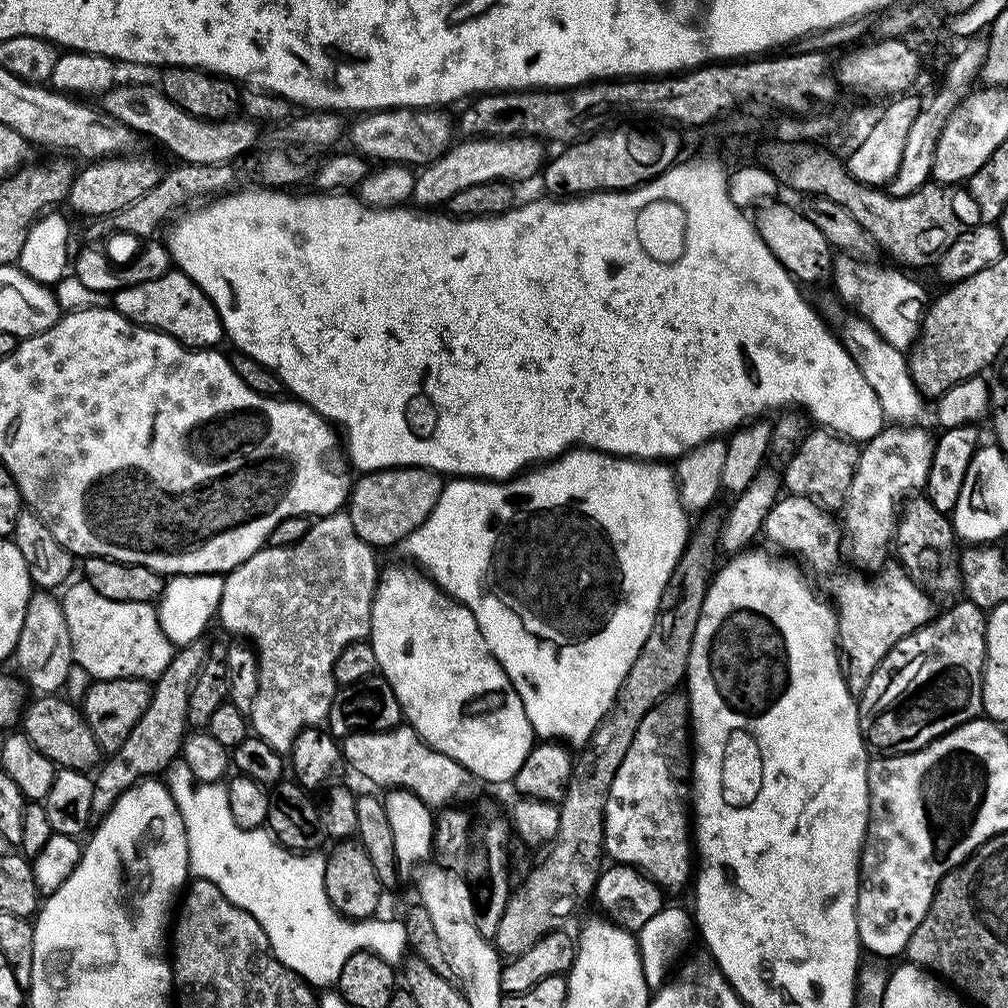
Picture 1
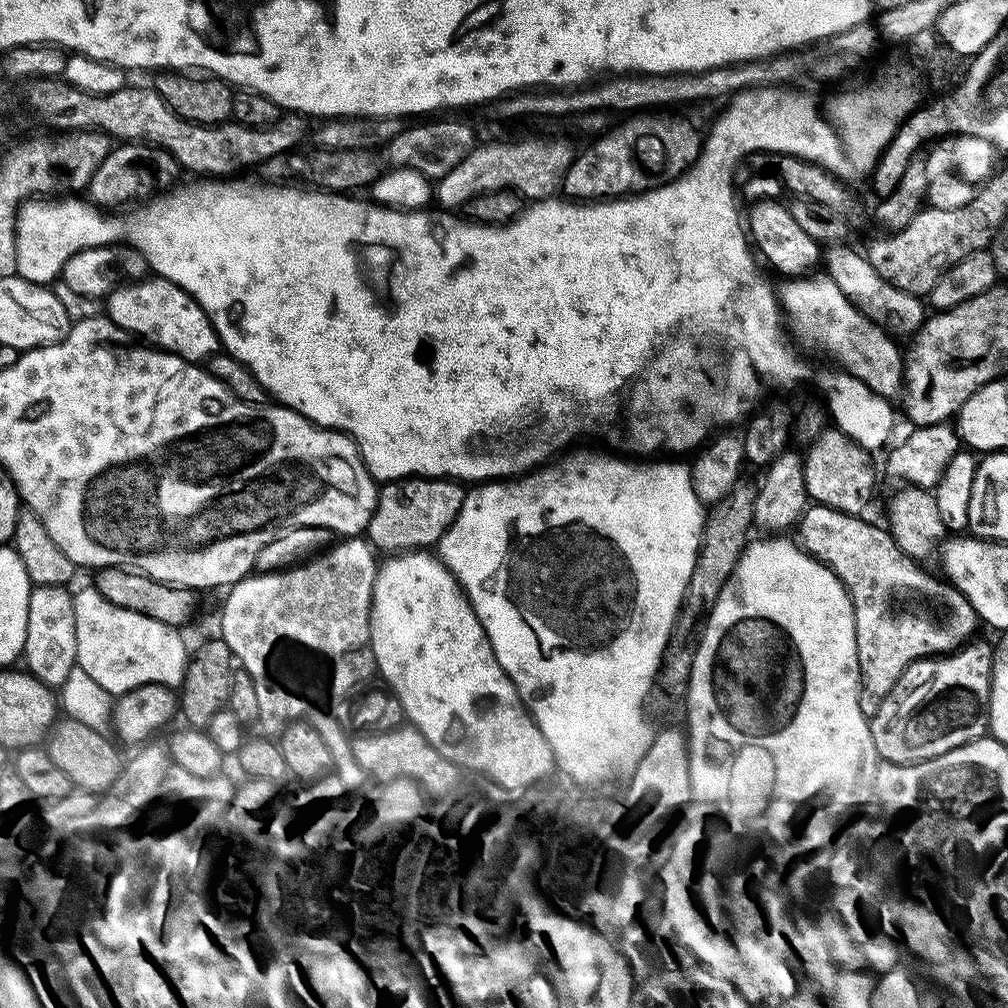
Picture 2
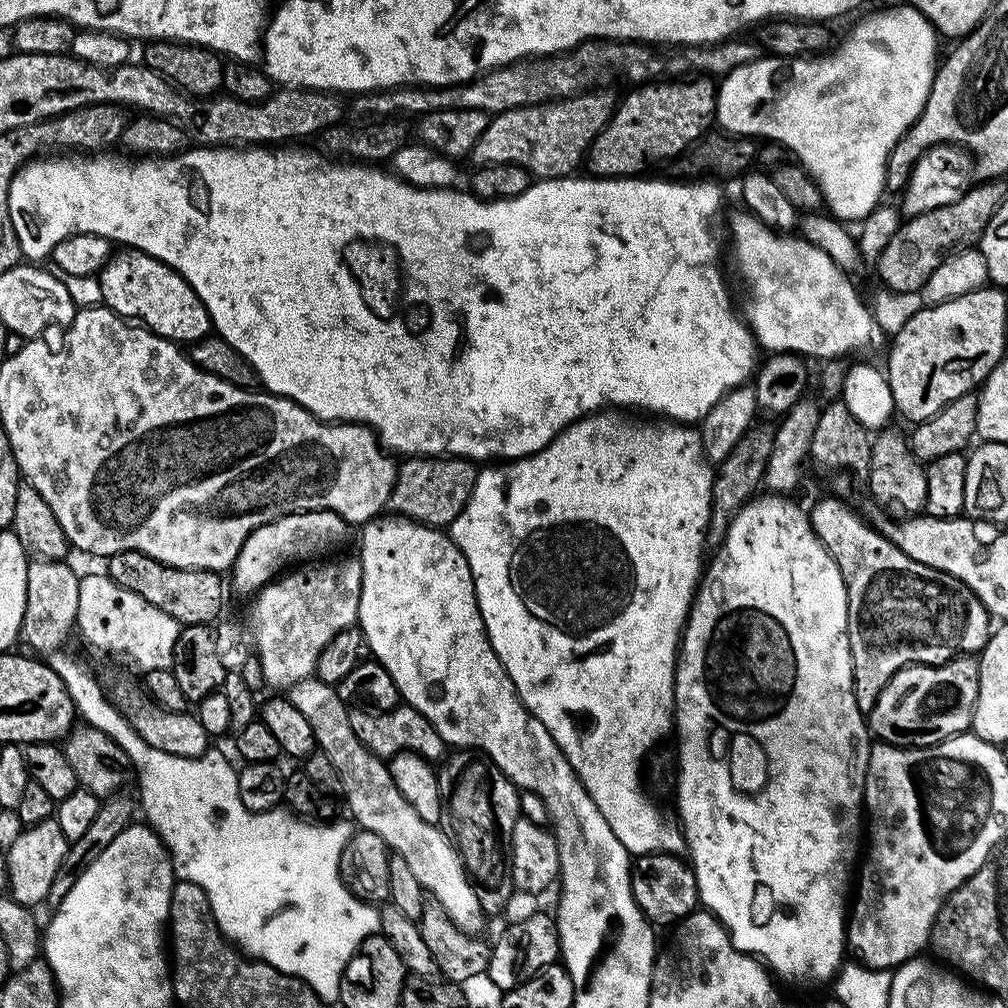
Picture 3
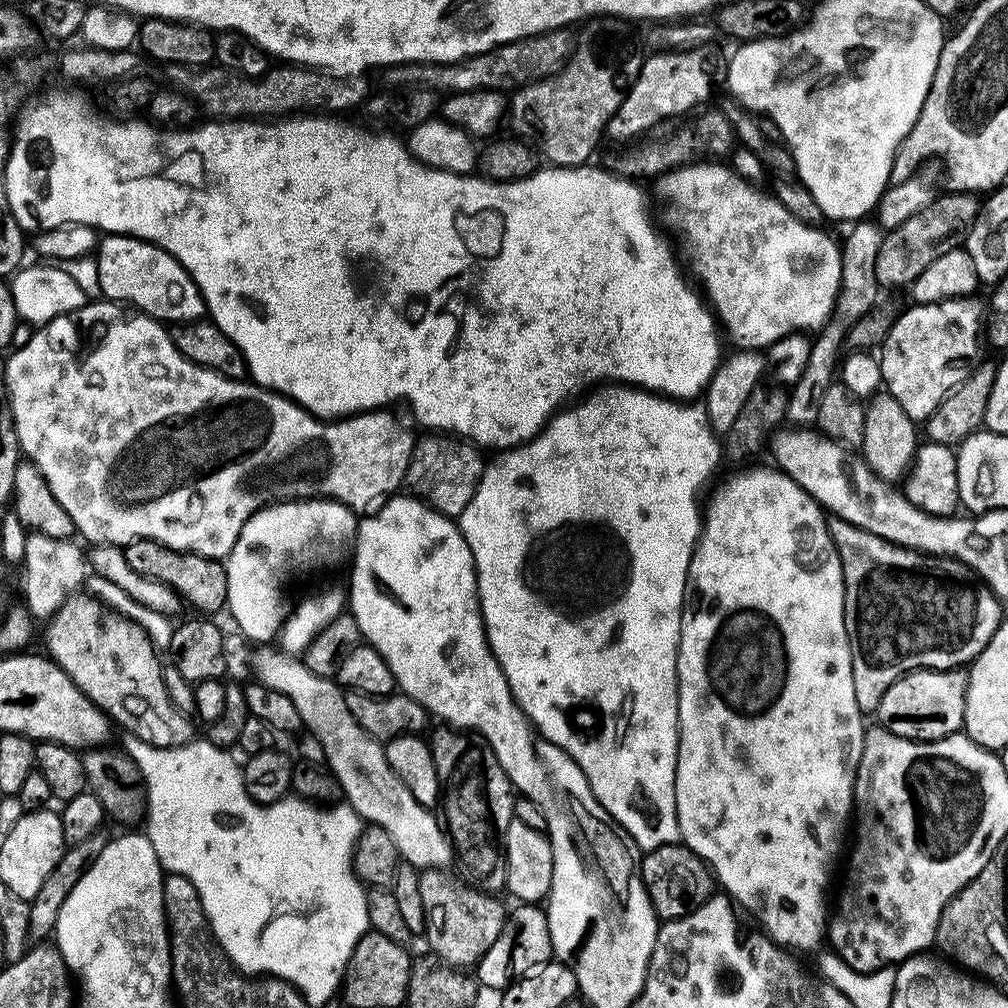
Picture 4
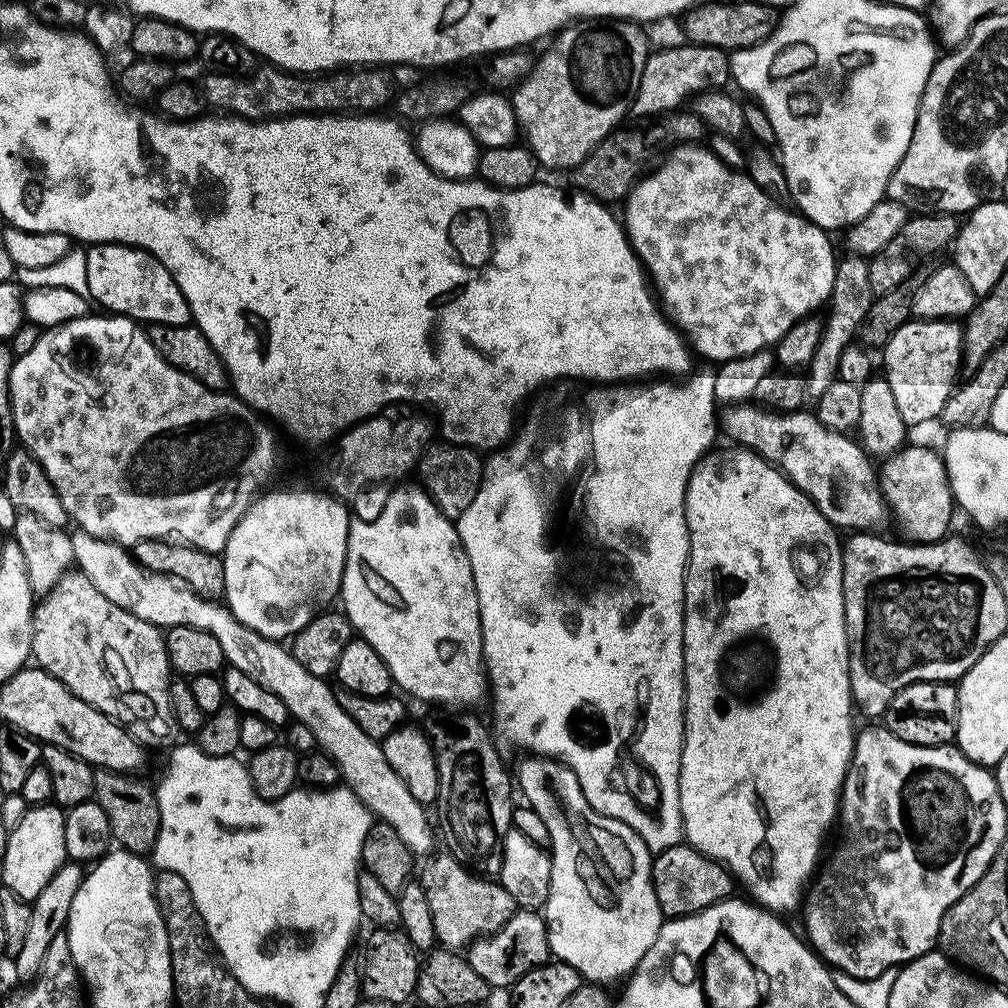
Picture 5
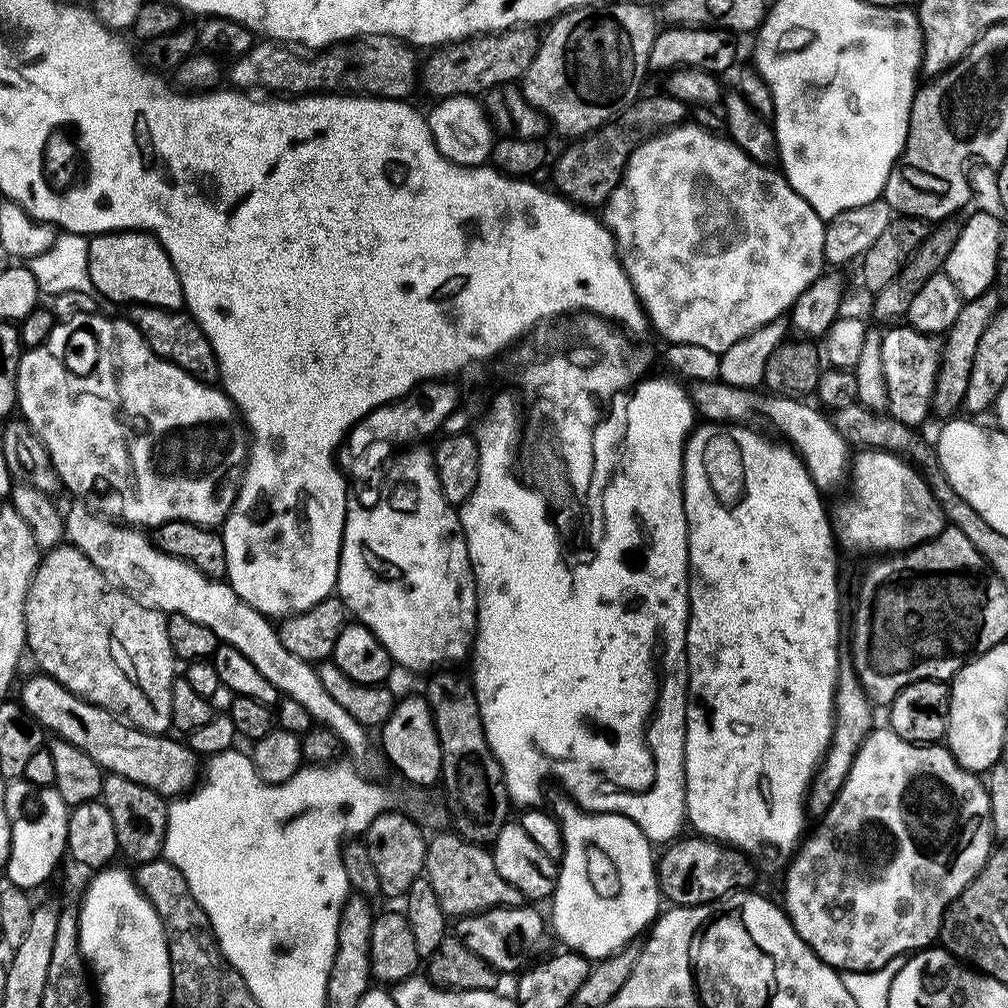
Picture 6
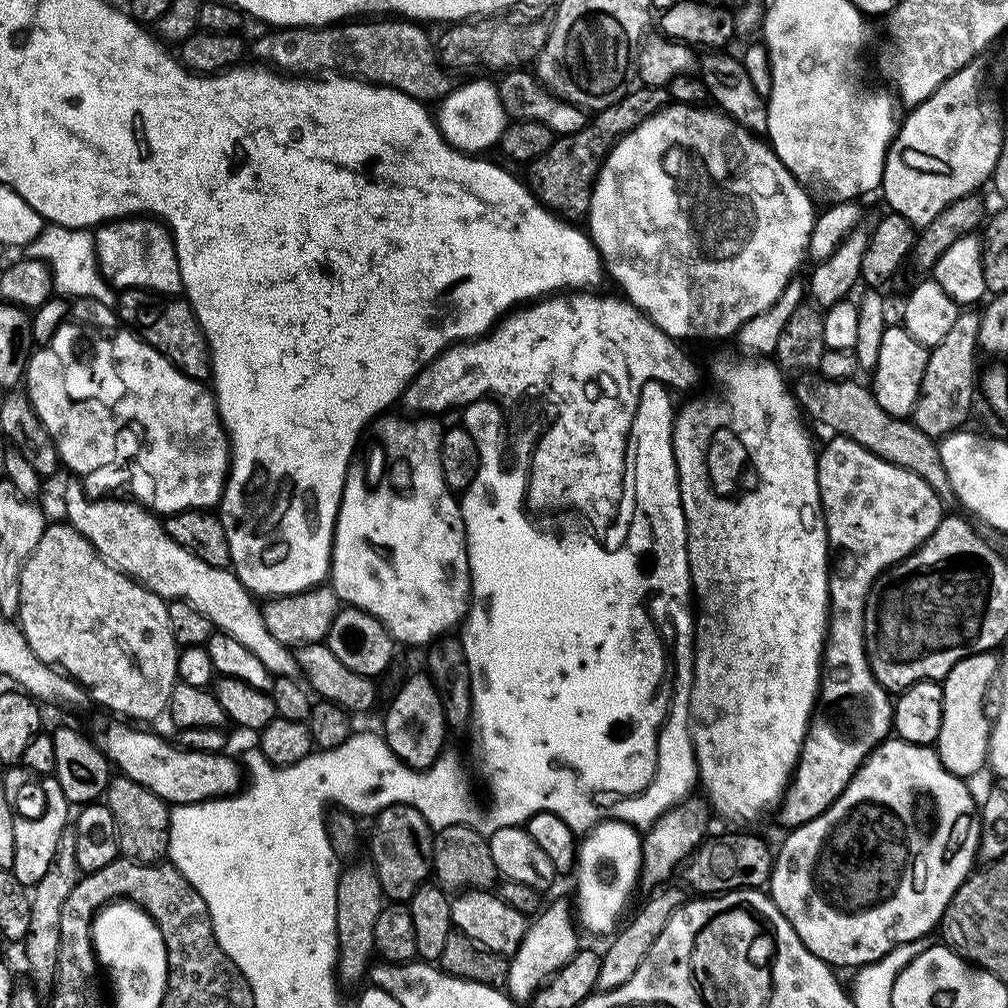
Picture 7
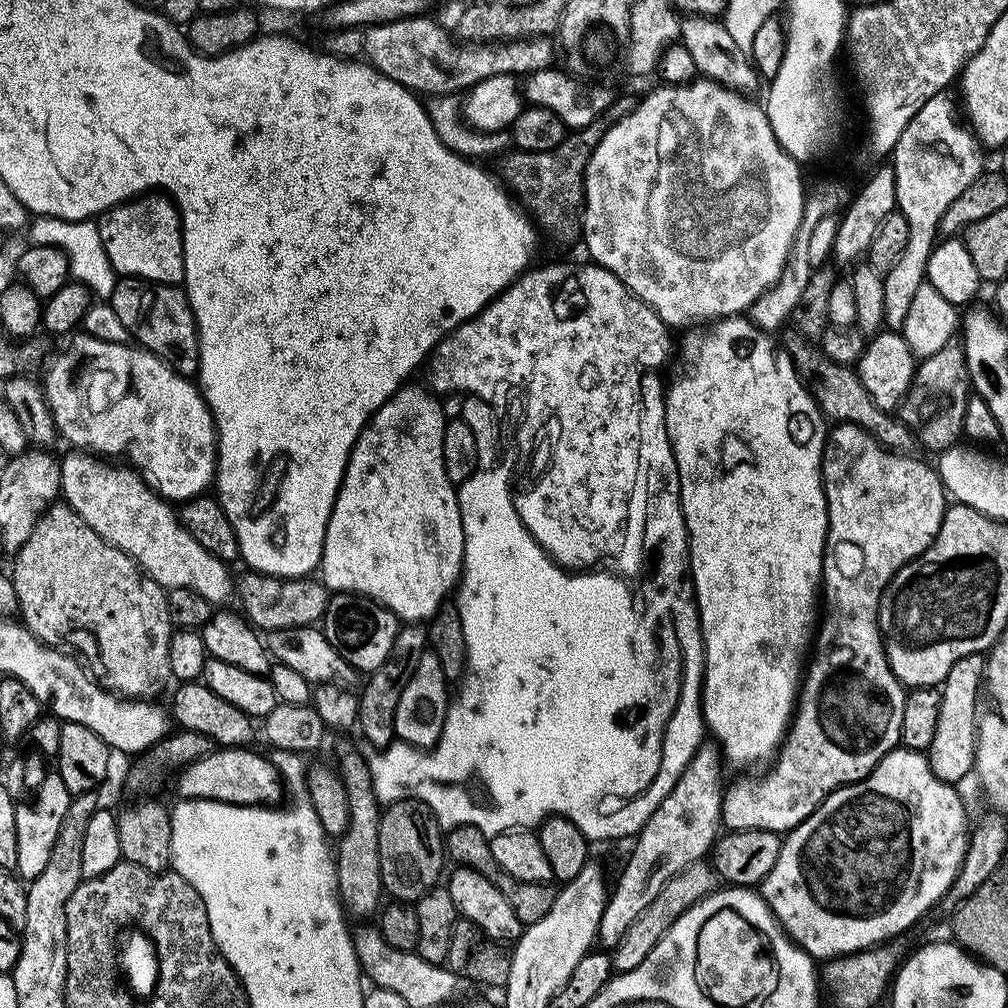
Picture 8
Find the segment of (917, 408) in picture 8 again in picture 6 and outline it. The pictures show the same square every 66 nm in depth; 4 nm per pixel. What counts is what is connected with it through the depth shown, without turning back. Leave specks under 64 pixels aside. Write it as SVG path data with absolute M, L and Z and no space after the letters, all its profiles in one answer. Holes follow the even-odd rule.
M989 290L978 298L964 300L958 310L958 318L954 318L954 322L943 337L940 369L936 375L936 385L932 395L932 412L944 416L940 418L955 417L964 407L966 386L970 382L970 366L974 366L974 354L978 351L978 342L982 342L982 334L986 334L986 328L990 326L990 322L1002 307L999 294L1001 295L999 291Z

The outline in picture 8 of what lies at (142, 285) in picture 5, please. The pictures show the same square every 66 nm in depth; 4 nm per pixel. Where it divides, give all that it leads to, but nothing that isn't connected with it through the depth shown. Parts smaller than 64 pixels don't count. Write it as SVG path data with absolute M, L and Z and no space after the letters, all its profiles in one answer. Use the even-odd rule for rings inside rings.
M145 194L111 208L99 221L102 246L112 269L121 277L136 276L140 280L152 280L155 284L179 285L184 279L184 232L180 228L180 211L164 194Z

